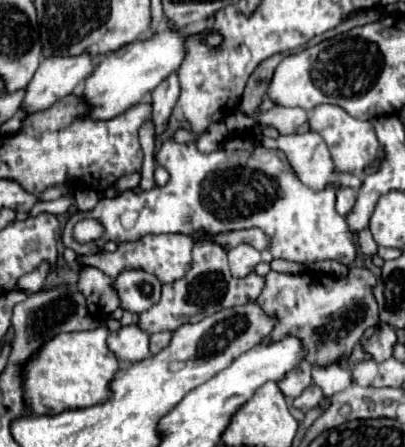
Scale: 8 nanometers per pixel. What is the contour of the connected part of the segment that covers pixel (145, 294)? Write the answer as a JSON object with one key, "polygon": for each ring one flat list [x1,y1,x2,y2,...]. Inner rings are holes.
{"polygon":[[123,270,113,280,113,290,119,294,123,310,139,314,157,304,161,296,161,282,145,270]]}

